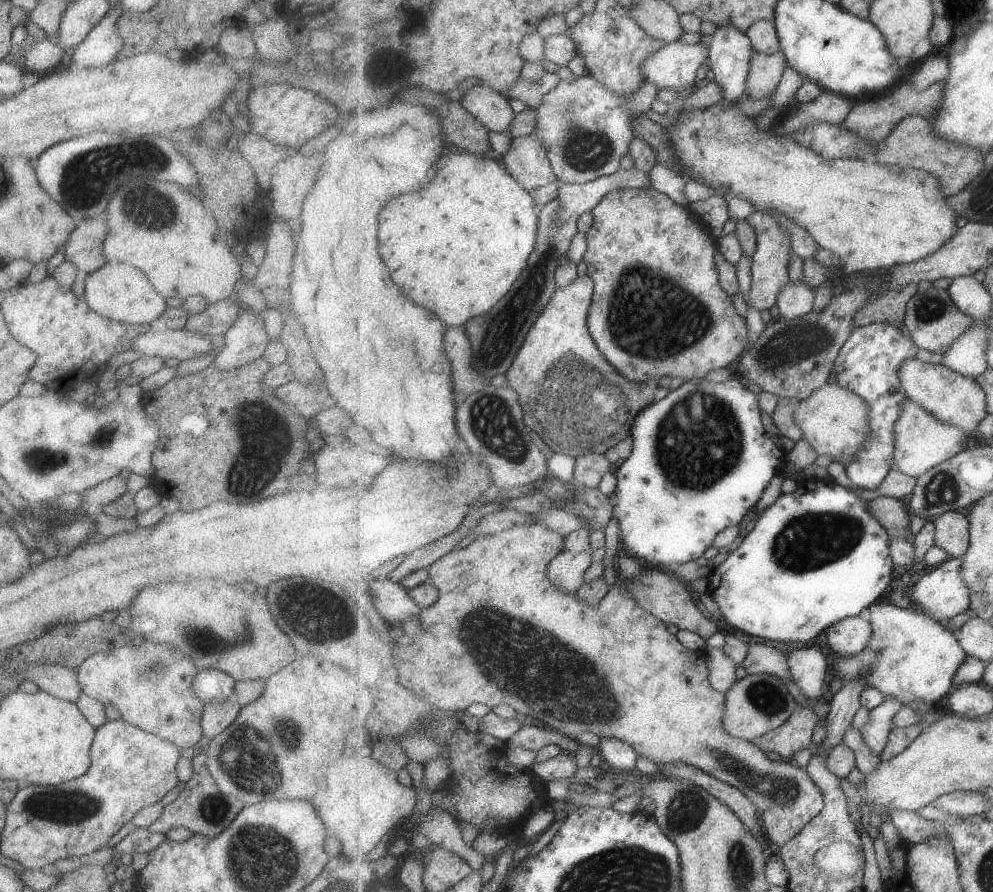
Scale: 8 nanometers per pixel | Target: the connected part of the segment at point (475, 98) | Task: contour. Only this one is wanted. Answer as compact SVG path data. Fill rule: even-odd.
M486 82L469 89L461 101L490 131L506 133L516 118L516 112L508 99Z

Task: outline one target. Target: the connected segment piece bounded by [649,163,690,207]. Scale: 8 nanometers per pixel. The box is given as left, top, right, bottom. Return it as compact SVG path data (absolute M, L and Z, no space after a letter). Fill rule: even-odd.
M659 163L654 166L654 170L649 172L651 188L656 189L672 198L676 204L690 207L690 202L685 193L685 184L690 180L687 176L683 177L674 170Z

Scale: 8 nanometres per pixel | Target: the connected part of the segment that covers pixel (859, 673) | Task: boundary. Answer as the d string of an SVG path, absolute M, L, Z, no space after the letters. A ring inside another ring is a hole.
M884 602L874 603L861 615L869 620L875 628L872 642L869 642L867 647L857 655L836 654L834 666L837 667L836 674L838 674L838 677L843 677L845 682L848 683L856 679L867 679L865 688L876 688L883 692L886 698L896 697L908 706L912 706L916 701L934 704L950 694L954 676L956 676L966 658L969 657L969 654L960 642L959 637L944 623L937 621L928 614L920 614L914 610L913 606L901 607L894 603Z

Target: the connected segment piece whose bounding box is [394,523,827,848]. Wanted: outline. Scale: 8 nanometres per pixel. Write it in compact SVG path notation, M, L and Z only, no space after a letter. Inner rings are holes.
M545 524L515 525L493 535L485 535L474 541L470 546L458 547L450 554L443 556L430 569L430 580L440 589L440 600L423 612L422 626L424 632L415 636L414 642L405 639L404 642L394 648L396 662L400 666L402 682L407 689L412 688L422 700L430 700L434 707L460 714L468 711L476 703L486 703L488 706L509 704L522 714L528 714L544 722L549 728L560 731L573 739L578 739L584 732L594 732L601 738L614 737L629 742L639 754L645 755L658 764L659 770L668 763L688 763L699 769L704 769L712 776L738 787L757 806L761 824L763 825L766 838L771 843L784 848L792 839L795 839L804 828L808 826L827 805L823 788L812 778L807 768L802 768L792 760L781 758L774 761L755 741L749 741L735 737L726 732L724 728L724 716L726 716L726 694L722 694L711 681L711 666L709 664L708 650L706 648L692 650L678 640L678 636L668 630L668 623L658 618L655 614L644 610L636 599L630 594L624 580L617 580L611 587L611 591L601 603L596 606L582 604L575 593L568 593L554 585L549 579L549 567L560 553L566 550L567 536L550 529Z

